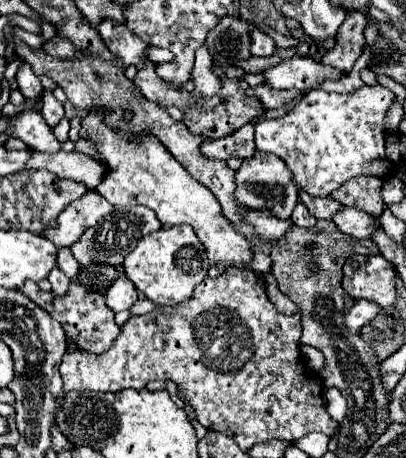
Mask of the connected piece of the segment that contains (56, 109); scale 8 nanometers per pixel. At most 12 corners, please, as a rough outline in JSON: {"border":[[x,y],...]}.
{"border":[[43,93],[45,121],[55,127],[63,119],[63,103]]}

